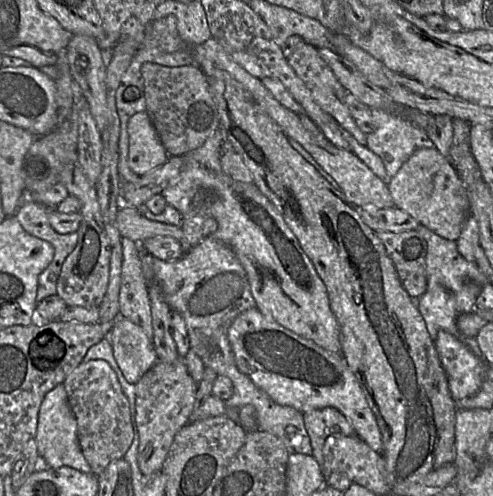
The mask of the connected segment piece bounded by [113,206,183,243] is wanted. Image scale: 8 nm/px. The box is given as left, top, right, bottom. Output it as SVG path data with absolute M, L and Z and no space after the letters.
M131 206L121 207L113 224L122 237L129 238L135 243L142 243L156 236L169 236L176 240L181 240L183 237L180 226L149 220L144 217L140 209Z

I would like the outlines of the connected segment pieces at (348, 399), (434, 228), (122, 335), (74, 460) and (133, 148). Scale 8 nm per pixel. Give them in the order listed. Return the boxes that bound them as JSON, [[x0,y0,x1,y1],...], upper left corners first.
[[228,307,383,454],[387,148,470,241],[108,316,159,384],[35,384,92,473],[127,112,169,176]]

